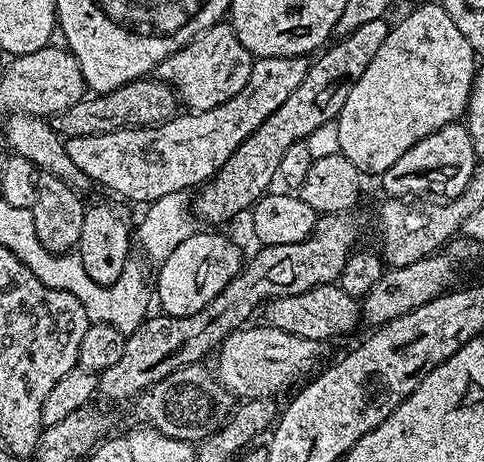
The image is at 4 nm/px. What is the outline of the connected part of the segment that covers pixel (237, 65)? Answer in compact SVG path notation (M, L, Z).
M220 22L162 60L157 76L175 89L178 99L182 103L184 100L190 111L204 112L213 110L213 106L221 106L221 102L229 102L229 98L249 82L252 63L251 52L241 46L230 23Z

